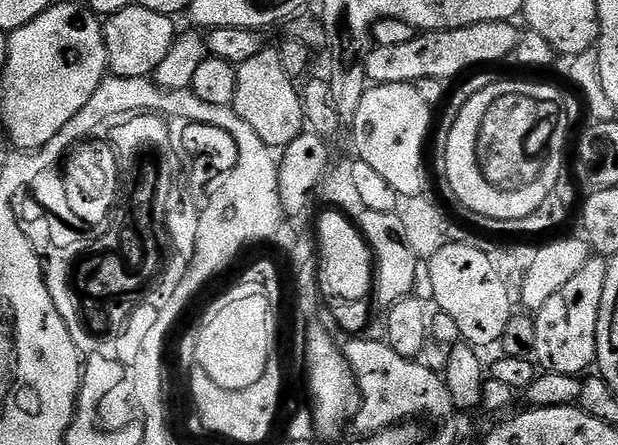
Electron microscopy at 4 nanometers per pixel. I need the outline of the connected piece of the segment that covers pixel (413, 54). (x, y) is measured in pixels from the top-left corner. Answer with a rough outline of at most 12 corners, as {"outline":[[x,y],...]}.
{"outline":[[475,24],[373,47],[373,85],[451,81],[516,51],[517,25]]}

